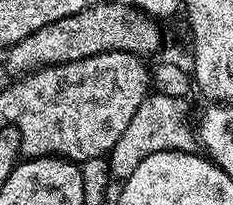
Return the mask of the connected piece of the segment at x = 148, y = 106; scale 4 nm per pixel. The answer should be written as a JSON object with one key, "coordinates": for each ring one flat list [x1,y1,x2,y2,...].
{"coordinates":[[150,92,148,97,139,103,139,111,135,111,131,123,127,123,127,131,119,135,119,143,107,154,109,172,114,178,124,179,147,159,147,155,155,155,163,151,176,153,192,153,199,142,194,122,189,122,189,113,185,110,186,102,179,98,171,98,159,92]]}

